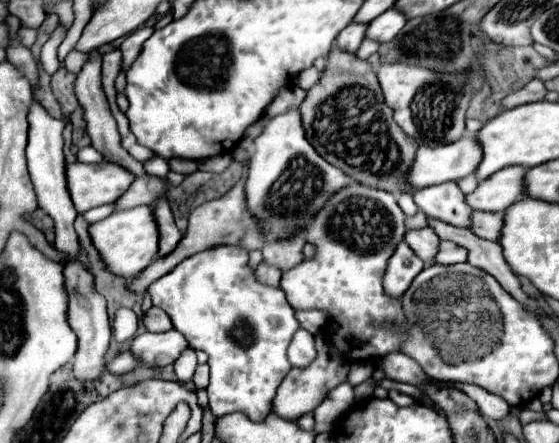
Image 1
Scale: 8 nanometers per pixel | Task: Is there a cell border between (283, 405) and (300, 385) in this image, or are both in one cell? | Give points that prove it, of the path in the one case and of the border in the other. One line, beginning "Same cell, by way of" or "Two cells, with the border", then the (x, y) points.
Same cell, by way of (292, 399)

